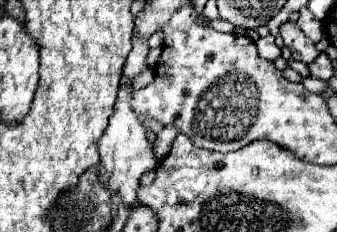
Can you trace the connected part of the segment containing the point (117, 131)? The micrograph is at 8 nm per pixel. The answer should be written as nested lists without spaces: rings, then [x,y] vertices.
[[[132,35],[132,51],[126,57],[126,65],[122,69],[122,87],[118,91],[116,111],[110,117],[110,123],[108,123],[102,139],[98,141],[98,153],[100,153],[100,165],[102,165],[100,167],[100,181],[104,181],[112,193],[118,191],[122,195],[124,205],[132,205],[136,201],[136,191],[140,187],[138,181],[140,181],[142,173],[158,167],[158,159],[154,159],[152,145],[146,139],[146,129],[142,127],[138,113],[134,113],[130,109],[130,97],[136,91],[132,83],[144,69],[148,69],[148,65],[146,65],[148,49],[150,47],[148,47],[146,39],[138,39],[136,35]]]

